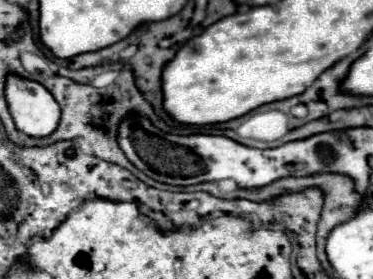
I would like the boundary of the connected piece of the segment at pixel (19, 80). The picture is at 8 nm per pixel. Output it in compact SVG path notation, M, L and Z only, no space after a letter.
M9 73L5 81L5 99L15 127L25 135L47 137L55 131L61 109L41 83Z

